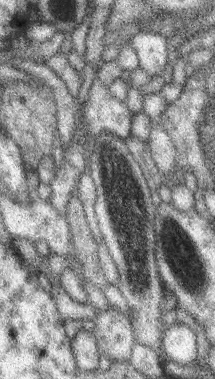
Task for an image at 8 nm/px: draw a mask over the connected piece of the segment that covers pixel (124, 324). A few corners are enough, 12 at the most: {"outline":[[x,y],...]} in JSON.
{"outline":[[95,310],[86,323],[98,352],[129,359],[135,343],[129,316]]}

